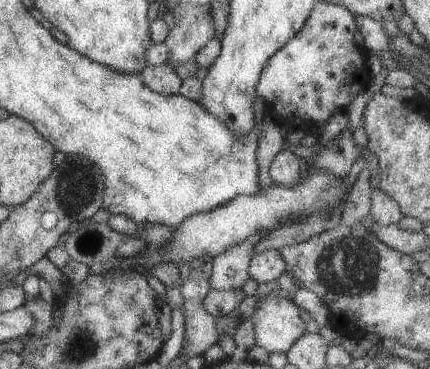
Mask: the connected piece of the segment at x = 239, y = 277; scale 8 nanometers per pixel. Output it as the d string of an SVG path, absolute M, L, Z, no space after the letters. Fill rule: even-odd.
M254 233L244 243L230 247L222 255L214 257L211 269L210 287L214 290L232 290L242 288L250 279L249 263L252 259L254 245L262 239L265 233Z

